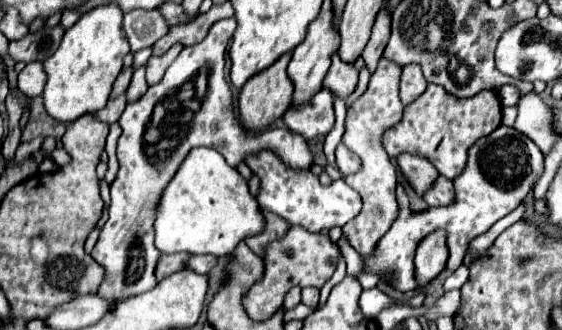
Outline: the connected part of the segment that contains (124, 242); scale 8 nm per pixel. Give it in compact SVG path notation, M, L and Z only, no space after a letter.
M224 18L212 24L206 38L180 52L170 64L164 78L150 86L148 92L126 106L120 116L122 136L118 140L118 174L110 184L110 216L92 250L94 260L106 268L106 278L98 290L106 298L128 298L148 292L156 286L154 270L162 252L154 244L154 218L158 202L174 178L176 170L196 146L216 148L226 162L236 168L250 154L272 150L290 168L308 168L312 154L306 140L288 130L272 128L258 134L248 134L236 122L232 112L232 92L224 78L224 56L228 40L236 30L234 18Z

